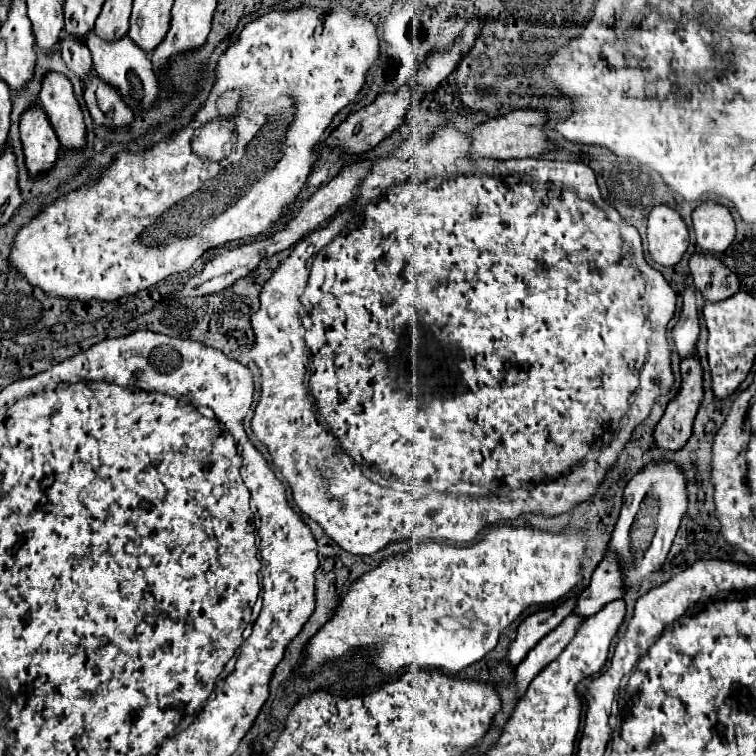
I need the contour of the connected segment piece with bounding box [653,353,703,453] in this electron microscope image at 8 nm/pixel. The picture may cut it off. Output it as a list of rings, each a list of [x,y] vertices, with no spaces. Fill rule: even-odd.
[[[695,353],[691,359],[681,361],[681,387],[675,399],[669,401],[665,415],[653,431],[655,447],[663,447],[673,453],[687,443],[699,401],[703,397],[701,381],[701,365]]]

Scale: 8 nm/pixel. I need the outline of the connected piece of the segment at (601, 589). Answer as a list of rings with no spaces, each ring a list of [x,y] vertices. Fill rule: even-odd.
[[[611,555],[603,557],[603,563],[595,569],[589,587],[579,595],[577,605],[573,609],[579,617],[591,617],[609,601],[623,597],[623,577],[619,575],[619,563],[611,559]]]

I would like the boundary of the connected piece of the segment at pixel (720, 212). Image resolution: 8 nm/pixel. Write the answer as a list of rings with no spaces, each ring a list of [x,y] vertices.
[[[701,203],[693,211],[693,229],[699,249],[717,255],[725,253],[733,243],[735,221],[727,207],[719,203],[707,203],[707,205]]]

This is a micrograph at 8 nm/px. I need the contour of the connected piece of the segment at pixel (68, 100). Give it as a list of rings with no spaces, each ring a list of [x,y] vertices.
[[[47,73],[41,81],[39,101],[43,103],[61,147],[81,147],[85,143],[85,125],[71,81],[61,73]]]

